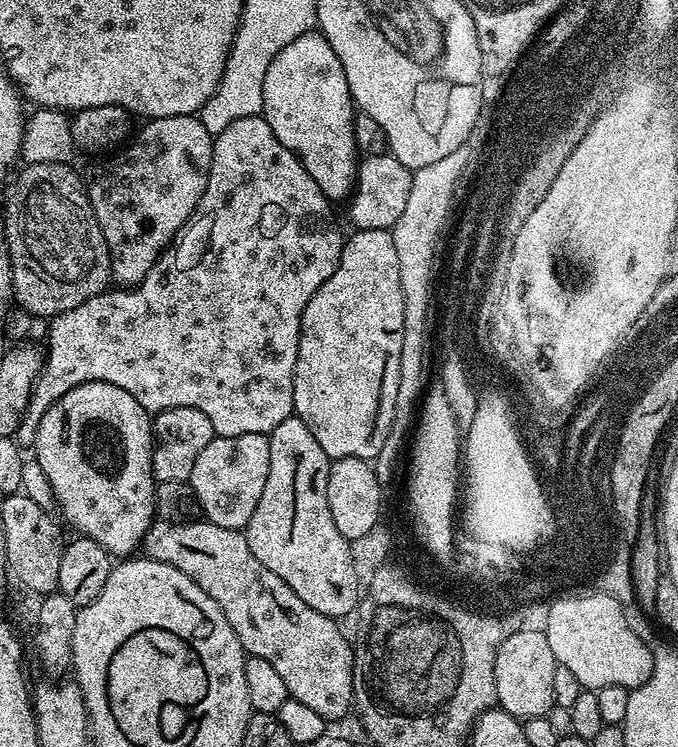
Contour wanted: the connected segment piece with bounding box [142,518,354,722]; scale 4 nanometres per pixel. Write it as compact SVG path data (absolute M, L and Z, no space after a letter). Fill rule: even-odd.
M193 518L183 524L156 520L146 530L142 552L147 559L166 562L174 570L182 570L226 614L226 622L234 626L238 642L248 656L266 658L270 666L286 682L289 697L322 714L325 722L340 720L354 708L354 648L344 637L337 621L318 614L314 606L306 606L274 570L266 570L248 545L241 529L214 526L209 520Z

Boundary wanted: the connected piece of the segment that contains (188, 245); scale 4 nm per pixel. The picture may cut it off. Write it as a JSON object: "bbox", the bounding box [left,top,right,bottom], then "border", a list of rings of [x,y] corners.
{"bbox":[14,115,346,450],"border":[[[263,115],[258,116],[243,116],[234,122],[230,122],[230,126],[226,126],[226,130],[215,133],[212,141],[212,165],[208,171],[208,181],[206,182],[206,190],[202,194],[202,198],[198,202],[198,206],[194,210],[194,214],[188,219],[179,236],[165,248],[154,262],[154,266],[146,274],[146,278],[142,278],[140,283],[135,286],[120,286],[113,290],[105,290],[98,293],[94,298],[90,298],[86,302],[82,302],[82,306],[74,306],[74,310],[66,310],[62,314],[51,317],[47,321],[48,324],[48,348],[46,347],[46,359],[44,367],[40,369],[40,374],[36,378],[35,384],[32,386],[32,393],[28,399],[28,405],[24,411],[24,416],[18,422],[14,439],[21,448],[28,450],[35,445],[36,431],[42,422],[42,418],[46,414],[46,410],[50,410],[50,406],[54,406],[54,402],[61,400],[65,394],[72,388],[76,388],[79,384],[89,384],[90,382],[106,382],[110,386],[118,386],[122,390],[126,390],[126,394],[130,394],[130,398],[134,398],[140,405],[150,414],[161,412],[162,410],[170,410],[178,406],[194,406],[194,410],[202,410],[202,414],[206,414],[206,418],[210,418],[210,426],[214,426],[214,430],[218,436],[237,436],[238,434],[270,434],[277,426],[278,422],[282,422],[287,416],[293,415],[292,403],[294,402],[294,366],[298,358],[298,342],[300,341],[300,323],[302,322],[302,314],[306,310],[306,306],[310,302],[310,298],[314,298],[314,294],[318,290],[318,286],[322,286],[322,282],[326,282],[326,278],[330,278],[330,274],[334,274],[334,270],[340,261],[340,255],[344,249],[346,239],[345,233],[340,233],[340,228],[336,225],[336,216],[332,213],[333,205],[322,194],[322,190],[318,186],[318,182],[314,182],[314,178],[310,178],[310,174],[306,174],[306,170],[302,166],[299,156],[295,156],[290,150],[286,150],[286,146],[282,146],[282,142],[278,142],[278,138],[274,138],[274,130],[270,130],[270,126],[265,122]]]}

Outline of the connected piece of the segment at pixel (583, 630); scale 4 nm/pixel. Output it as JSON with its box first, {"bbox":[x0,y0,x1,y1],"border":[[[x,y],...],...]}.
{"bbox":[544,590,654,690],"border":[[[597,590],[589,591],[588,594],[589,596],[568,596],[572,594],[564,594],[561,595],[564,596],[561,600],[551,601],[551,603],[548,604],[548,625],[546,626],[544,633],[550,642],[550,650],[554,650],[555,663],[566,666],[566,670],[572,671],[574,678],[578,678],[581,689],[584,690],[595,690],[598,688],[605,688],[606,686],[622,686],[623,688],[631,690],[638,686],[642,686],[648,681],[650,674],[652,673],[652,662],[654,659],[653,649],[648,649],[647,642],[644,641],[630,625],[628,625],[628,616],[624,613],[624,609],[626,608],[623,603],[616,601],[614,597],[608,596],[604,592],[599,592]]]}

